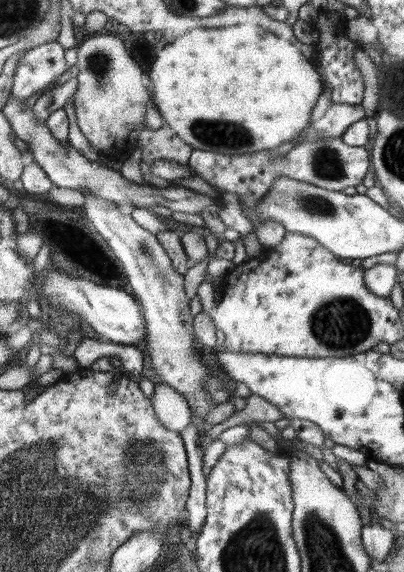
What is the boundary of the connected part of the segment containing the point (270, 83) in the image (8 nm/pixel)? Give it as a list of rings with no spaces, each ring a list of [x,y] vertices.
[[[249,22],[237,27],[197,27],[187,31],[157,53],[148,75],[153,82],[152,101],[169,129],[192,149],[223,155],[275,150],[293,141],[314,118],[317,99],[324,89],[312,59],[307,60],[287,39]]]

